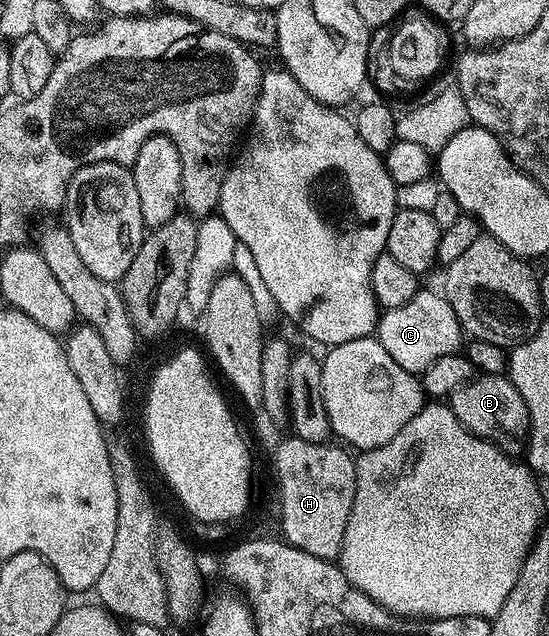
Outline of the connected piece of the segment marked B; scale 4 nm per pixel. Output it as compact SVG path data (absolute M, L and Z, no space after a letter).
M479 374L476 376L476 380L468 379L450 393L449 407L453 410L457 422L461 422L461 426L474 436L480 436L490 444L496 444L502 452L522 453L527 433L531 431L525 400L521 398L521 394L513 387L506 375Z

